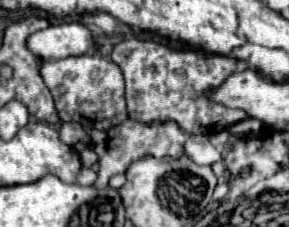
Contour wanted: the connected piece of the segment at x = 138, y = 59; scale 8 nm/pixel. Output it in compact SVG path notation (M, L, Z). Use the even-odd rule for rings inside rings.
M129 38L113 48L111 60L121 68L125 76L125 98L131 120L137 120L141 124L175 122L185 134L211 136L247 118L243 110L231 110L205 98L205 92L209 88L219 86L229 74L237 70L239 62L233 58L217 54L211 56L197 50L177 52L151 40Z

